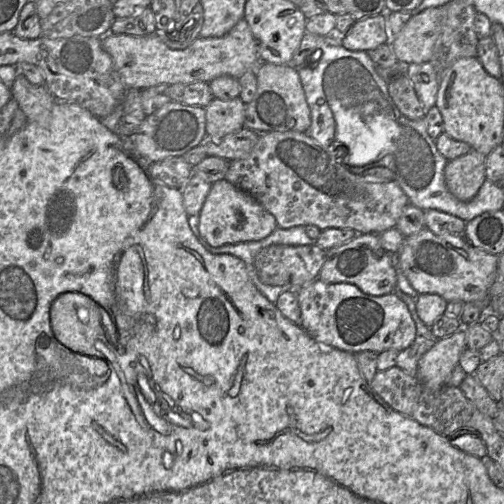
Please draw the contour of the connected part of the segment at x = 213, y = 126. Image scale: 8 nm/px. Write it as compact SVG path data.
M239 97L228 101L213 98L205 107L205 114L206 135L212 140L244 128L245 104Z

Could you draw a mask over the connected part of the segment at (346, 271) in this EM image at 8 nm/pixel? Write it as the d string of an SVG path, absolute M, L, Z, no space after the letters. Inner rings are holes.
M358 234L352 240L326 250L318 278L326 283L352 283L369 295L389 294L397 285L397 272L392 264L391 254L393 253L383 248L378 234Z

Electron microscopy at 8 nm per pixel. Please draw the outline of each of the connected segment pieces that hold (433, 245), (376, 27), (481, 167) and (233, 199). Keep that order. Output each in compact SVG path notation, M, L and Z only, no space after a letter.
M426 227L405 238L398 261L419 294L438 294L447 302L474 302L488 299L488 291L496 279L498 256L474 247L463 235L436 235Z
M382 15L357 20L341 37L344 48L352 51L370 51L387 43L387 29Z
M471 150L454 160L447 161L444 169L449 192L462 202L471 201L486 180L485 155Z
M226 180L211 184L204 205L199 214L199 233L212 247L229 244L260 241L277 227L275 217L249 194Z

